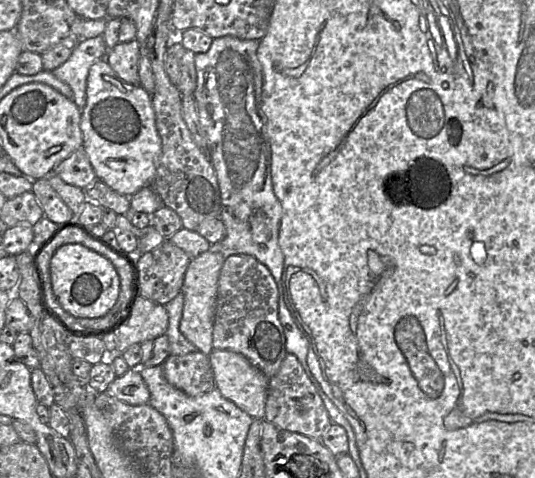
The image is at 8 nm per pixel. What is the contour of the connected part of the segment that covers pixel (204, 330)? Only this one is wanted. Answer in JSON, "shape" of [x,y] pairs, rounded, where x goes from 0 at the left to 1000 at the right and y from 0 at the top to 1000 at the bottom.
{"shape":[[[385,525],[357,542],[346,569],[340,615],[344,640],[335,688],[340,701],[357,715],[370,734],[391,743],[400,730],[396,695],[404,651],[404,615],[409,571],[419,550],[419,536],[409,527]]]}

